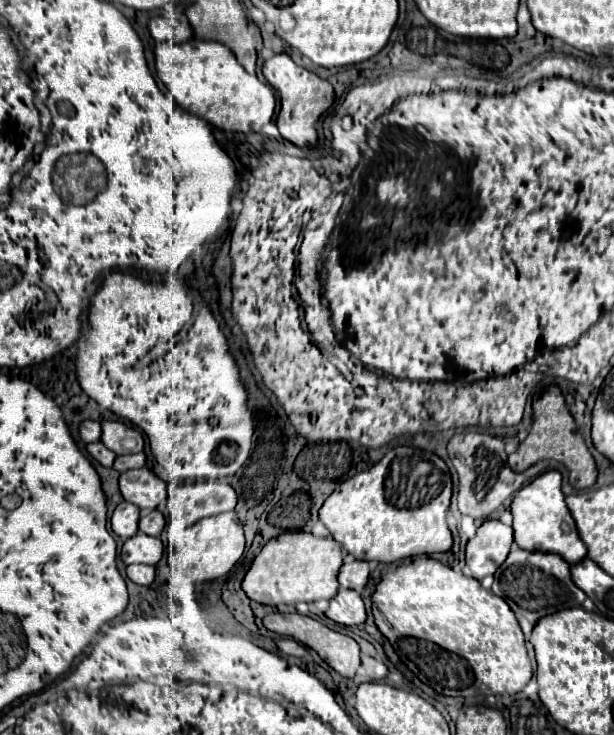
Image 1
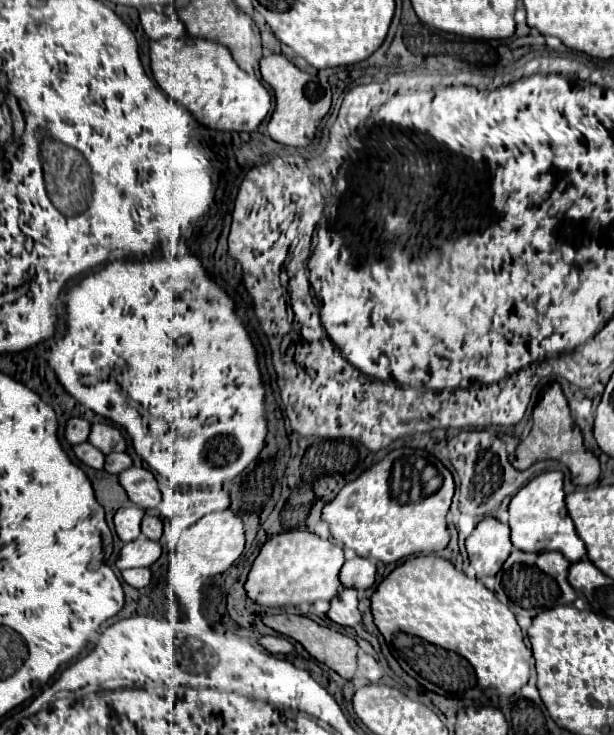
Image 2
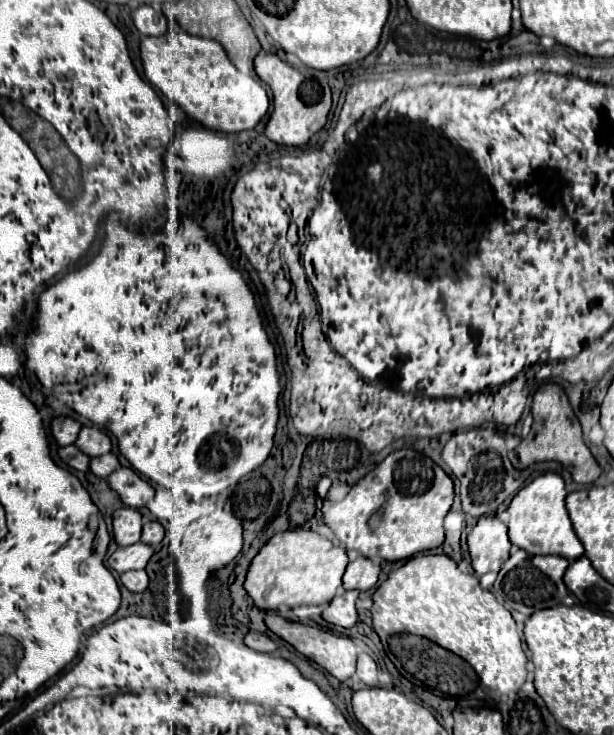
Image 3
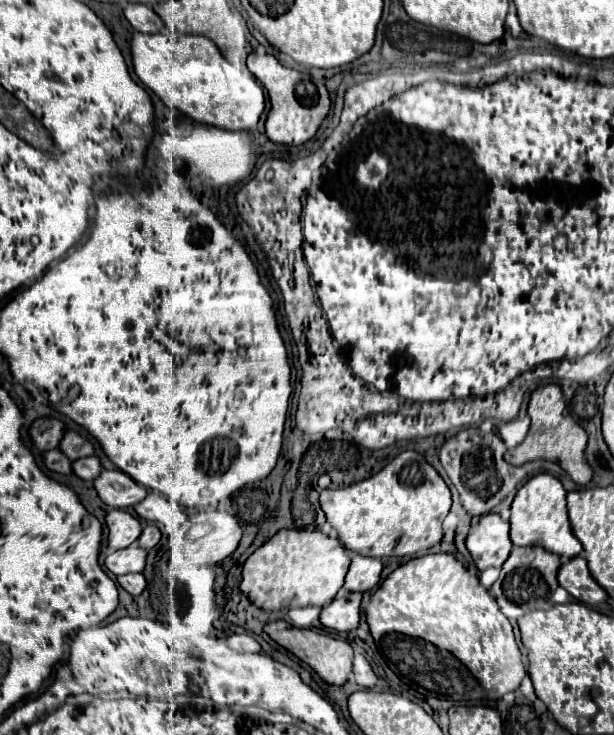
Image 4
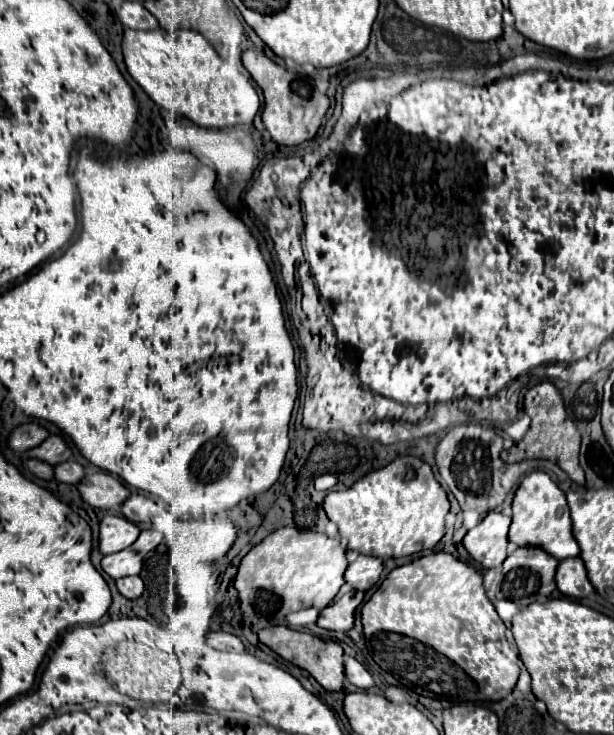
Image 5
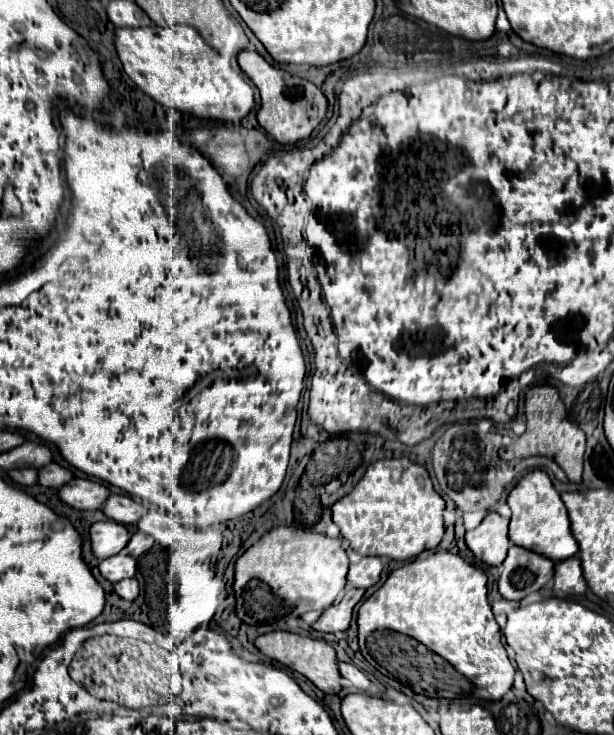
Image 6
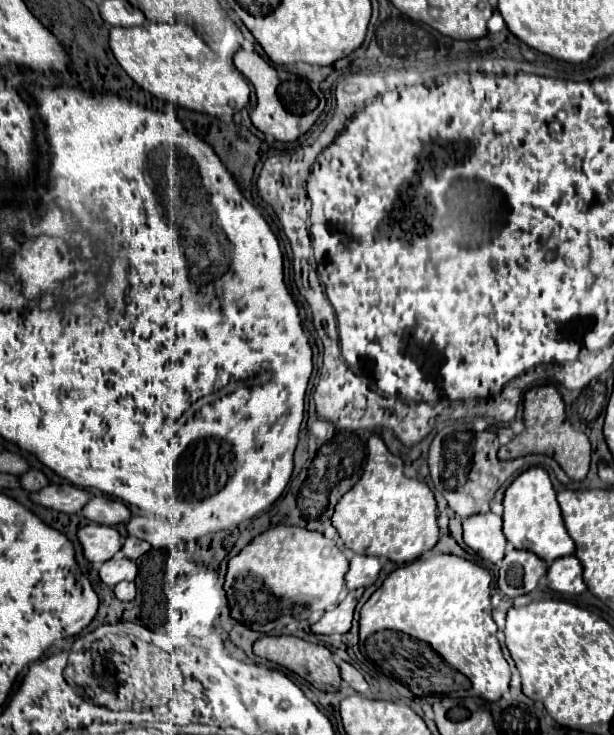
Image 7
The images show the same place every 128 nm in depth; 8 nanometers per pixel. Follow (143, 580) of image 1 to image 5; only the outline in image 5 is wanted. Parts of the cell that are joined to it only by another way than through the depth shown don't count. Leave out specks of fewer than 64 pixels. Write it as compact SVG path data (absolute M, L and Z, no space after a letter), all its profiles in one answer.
M126 576L126 578L120 578L116 580L116 586L118 586L118 592L130 600L138 598L142 592L144 592L144 582L140 576Z

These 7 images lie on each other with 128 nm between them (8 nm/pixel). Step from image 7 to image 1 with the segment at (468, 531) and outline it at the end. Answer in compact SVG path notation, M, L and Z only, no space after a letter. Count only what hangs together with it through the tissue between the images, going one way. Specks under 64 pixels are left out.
M486 520L466 544L466 566L476 580L490 576L506 560L514 532L500 520Z

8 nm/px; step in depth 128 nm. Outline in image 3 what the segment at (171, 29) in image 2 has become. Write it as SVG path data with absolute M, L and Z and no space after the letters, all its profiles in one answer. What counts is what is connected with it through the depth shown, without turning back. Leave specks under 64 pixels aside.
M152 6L134 8L132 18L136 28L144 36L160 36L168 32L168 18L162 12L156 12Z

